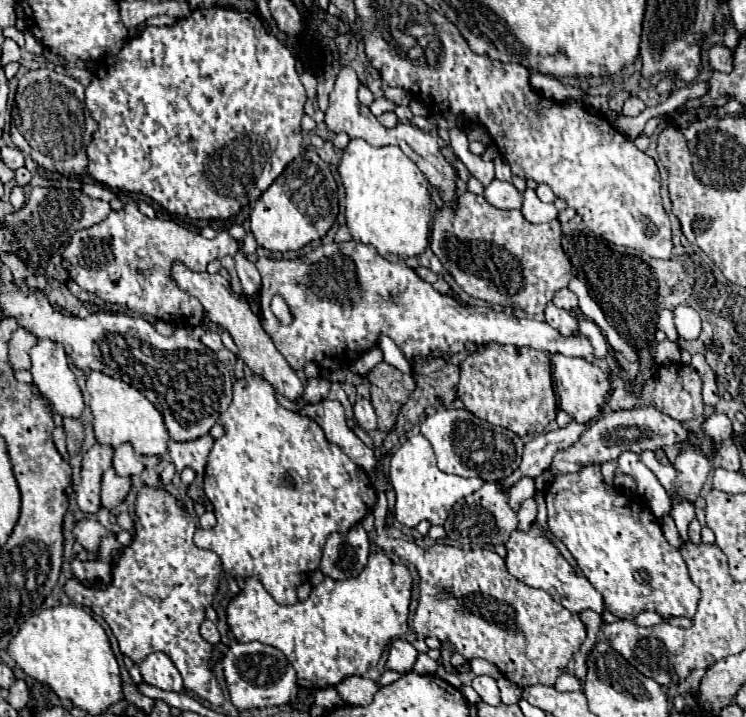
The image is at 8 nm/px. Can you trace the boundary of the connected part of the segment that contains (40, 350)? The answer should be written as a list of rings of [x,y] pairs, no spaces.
[[[38,340],[38,344],[30,350],[30,360],[32,360],[34,384],[50,400],[52,408],[60,416],[64,416],[64,418],[76,418],[76,420],[80,420],[86,404],[84,404],[82,390],[80,390],[80,386],[76,382],[76,376],[70,370],[68,356],[66,356],[66,350],[62,348],[62,344],[54,342],[54,340]]]

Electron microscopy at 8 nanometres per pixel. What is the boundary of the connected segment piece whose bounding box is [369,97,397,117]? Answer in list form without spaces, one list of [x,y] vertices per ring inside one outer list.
[[[378,98],[370,105],[371,112],[378,117],[384,112],[394,111],[397,105],[391,101],[388,101],[386,98]]]

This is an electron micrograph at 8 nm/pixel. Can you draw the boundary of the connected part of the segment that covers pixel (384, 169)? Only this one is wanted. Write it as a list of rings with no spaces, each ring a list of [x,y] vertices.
[[[348,144],[338,172],[346,188],[346,224],[354,240],[372,244],[390,262],[420,256],[430,238],[430,192],[420,168],[398,146],[382,150],[368,144]]]

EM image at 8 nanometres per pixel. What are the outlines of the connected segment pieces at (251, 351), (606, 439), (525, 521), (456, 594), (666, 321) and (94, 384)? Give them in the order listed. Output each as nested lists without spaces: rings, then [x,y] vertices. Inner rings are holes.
[[[174,264],[172,268],[172,278],[176,280],[176,284],[182,290],[188,290],[190,294],[194,294],[200,304],[206,310],[208,320],[220,324],[224,330],[230,332],[232,340],[238,346],[238,356],[244,360],[244,364],[254,372],[260,374],[264,380],[268,380],[278,394],[282,394],[284,398],[296,402],[302,398],[304,394],[304,384],[300,382],[300,378],[296,376],[296,372],[290,368],[290,364],[286,362],[286,358],[276,350],[274,342],[270,340],[270,336],[264,332],[260,318],[250,310],[250,304],[246,302],[244,296],[238,296],[232,292],[230,282],[226,278],[222,278],[220,274],[208,274],[208,272],[190,272],[184,264]]]
[[[638,408],[638,410],[622,410],[622,412],[612,412],[604,418],[600,418],[598,422],[590,424],[588,430],[582,434],[582,438],[570,446],[568,450],[562,450],[554,456],[550,472],[578,472],[580,466],[588,466],[588,464],[604,464],[612,458],[618,458],[624,450],[632,450],[636,454],[644,452],[644,450],[660,450],[666,446],[672,446],[676,442],[686,442],[690,436],[688,428],[676,420],[672,420],[670,416],[662,414],[656,408]]]
[[[522,502],[518,510],[518,520],[520,520],[518,528],[528,530],[534,518],[536,518],[536,502]]]
[[[394,540],[394,552],[402,560],[414,564],[420,574],[420,602],[412,620],[414,630],[424,636],[436,636],[440,642],[450,640],[456,652],[466,660],[484,658],[496,664],[502,676],[520,688],[536,684],[554,686],[556,678],[566,670],[566,664],[572,660],[574,652],[578,652],[582,640],[586,638],[586,630],[578,614],[568,612],[548,592],[530,588],[516,580],[506,570],[504,558],[492,550],[462,550],[444,544],[422,548],[414,542]]]
[[[668,309],[659,310],[657,329],[664,331],[669,340],[672,340],[672,342],[676,342],[678,334],[674,326],[673,314]]]
[[[90,372],[86,378],[86,388],[90,394],[90,410],[94,414],[94,434],[100,444],[118,448],[120,444],[130,442],[134,452],[142,456],[164,456],[168,452],[170,434],[166,432],[162,414],[154,408],[154,404],[150,404],[150,400],[146,400],[146,396],[142,396],[142,392],[102,372]]]

